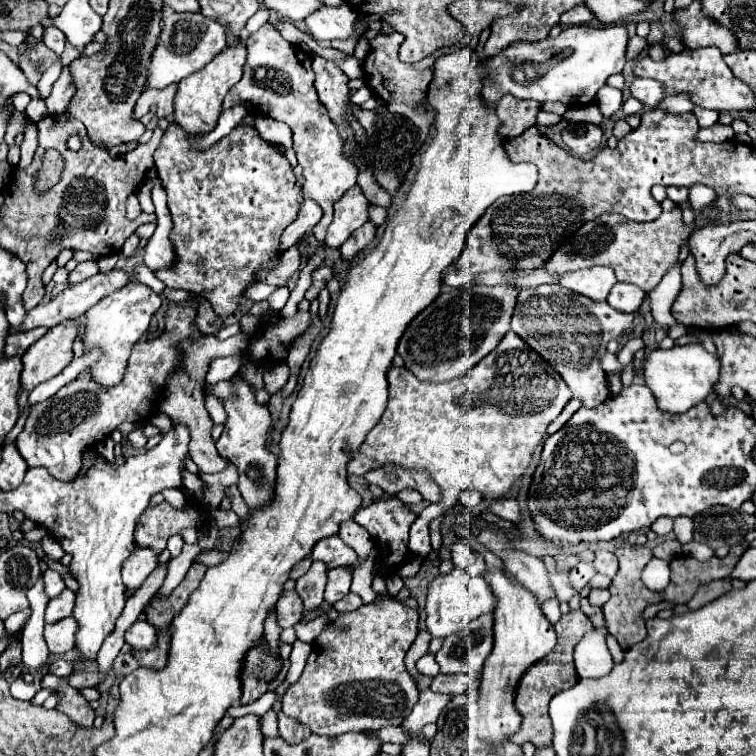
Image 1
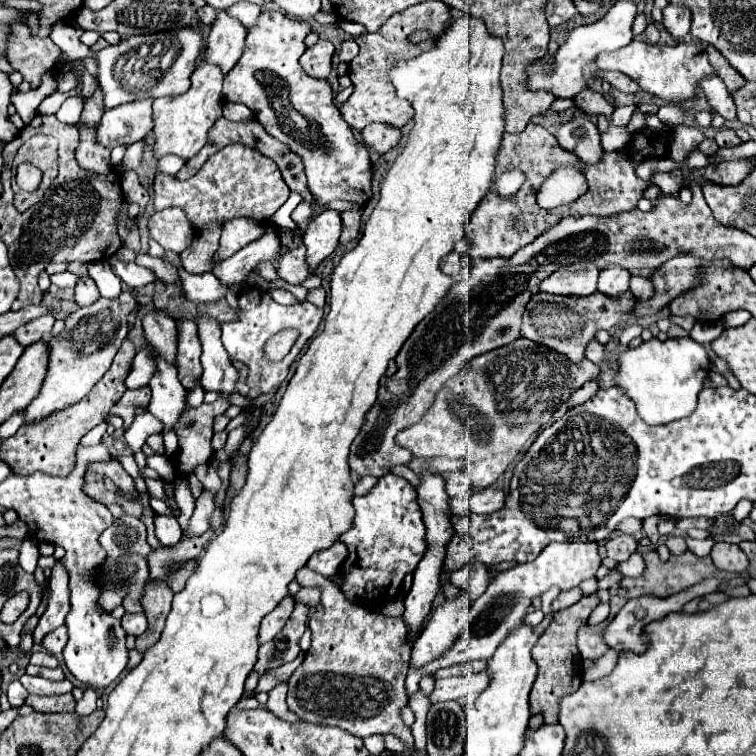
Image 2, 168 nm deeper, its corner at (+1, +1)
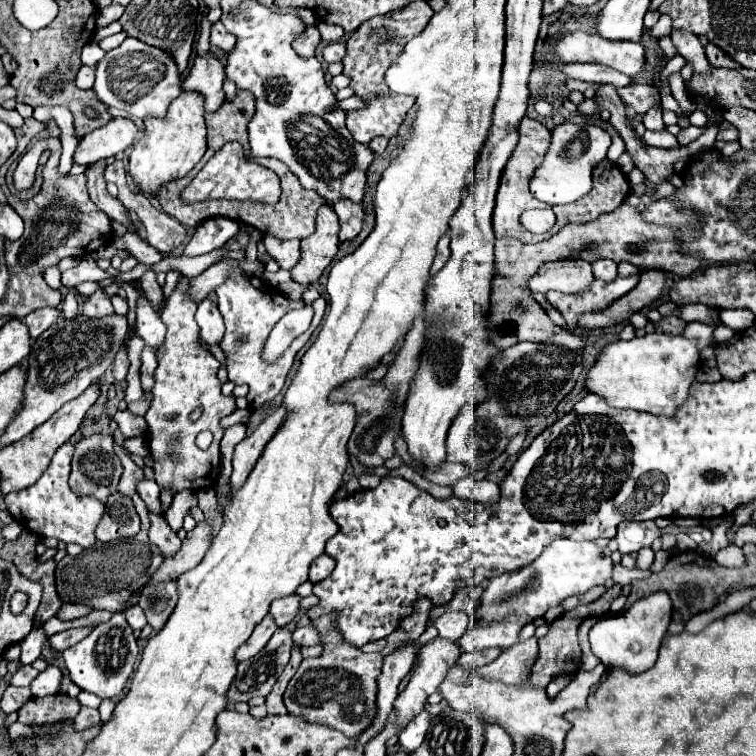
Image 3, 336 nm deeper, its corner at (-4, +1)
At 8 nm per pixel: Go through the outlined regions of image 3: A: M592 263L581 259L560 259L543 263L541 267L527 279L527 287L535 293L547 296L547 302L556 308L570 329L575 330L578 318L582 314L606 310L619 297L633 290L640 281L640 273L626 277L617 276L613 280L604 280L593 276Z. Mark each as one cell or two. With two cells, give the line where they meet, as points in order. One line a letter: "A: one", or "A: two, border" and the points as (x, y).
A: two, border (594, 277), (585, 289), (576, 293), (548, 291), (545, 294)

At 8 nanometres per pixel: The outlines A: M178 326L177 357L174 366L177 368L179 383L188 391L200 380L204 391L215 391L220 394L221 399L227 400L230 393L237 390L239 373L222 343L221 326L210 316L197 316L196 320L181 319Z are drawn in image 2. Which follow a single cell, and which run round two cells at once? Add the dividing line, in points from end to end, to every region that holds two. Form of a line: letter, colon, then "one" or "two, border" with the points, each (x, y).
A: two, border (196, 320), (198, 341), (201, 344), (199, 361), (202, 372), (200, 379)

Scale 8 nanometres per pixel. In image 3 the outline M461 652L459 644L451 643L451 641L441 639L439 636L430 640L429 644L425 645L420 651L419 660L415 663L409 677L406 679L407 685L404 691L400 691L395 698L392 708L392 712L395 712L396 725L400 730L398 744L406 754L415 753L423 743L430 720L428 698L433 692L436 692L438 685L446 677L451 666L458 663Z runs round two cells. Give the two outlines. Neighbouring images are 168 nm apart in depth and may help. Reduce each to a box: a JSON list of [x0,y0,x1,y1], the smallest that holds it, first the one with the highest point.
[[392,636,461,730],[398,706,430,754]]

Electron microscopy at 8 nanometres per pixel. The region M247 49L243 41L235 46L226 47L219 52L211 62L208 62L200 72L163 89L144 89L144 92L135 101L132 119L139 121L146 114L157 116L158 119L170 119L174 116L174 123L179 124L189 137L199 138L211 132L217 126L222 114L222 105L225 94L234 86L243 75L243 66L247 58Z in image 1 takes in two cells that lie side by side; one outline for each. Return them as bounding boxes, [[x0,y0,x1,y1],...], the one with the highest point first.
[[172,41,247,138],[132,84,177,121]]

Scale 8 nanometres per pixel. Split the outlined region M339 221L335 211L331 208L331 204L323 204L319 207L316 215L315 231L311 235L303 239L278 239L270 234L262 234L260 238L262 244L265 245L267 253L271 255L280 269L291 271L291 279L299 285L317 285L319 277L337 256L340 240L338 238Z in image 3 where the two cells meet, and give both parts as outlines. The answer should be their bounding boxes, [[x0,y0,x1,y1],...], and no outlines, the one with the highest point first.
[[291,204,339,285],[260,234,301,270]]

